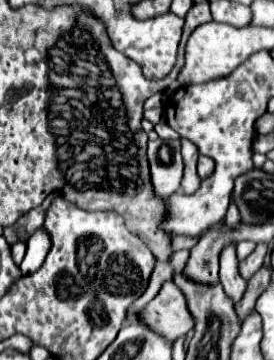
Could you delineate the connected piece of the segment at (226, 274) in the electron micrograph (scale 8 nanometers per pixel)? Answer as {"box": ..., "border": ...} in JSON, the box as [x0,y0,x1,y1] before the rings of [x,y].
{"box":[220,243,246,303],"border":[[[230,243],[230,247],[226,247],[220,253],[220,283],[226,291],[226,295],[238,303],[244,295],[246,289],[246,279],[242,279],[240,271],[238,271],[238,259],[236,259],[236,243]]]}

